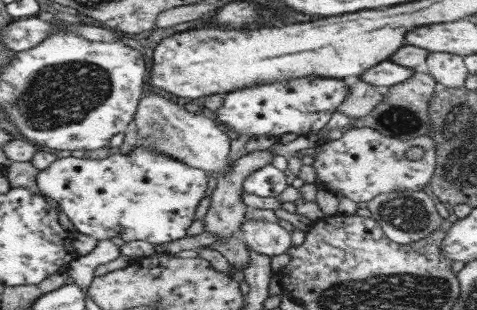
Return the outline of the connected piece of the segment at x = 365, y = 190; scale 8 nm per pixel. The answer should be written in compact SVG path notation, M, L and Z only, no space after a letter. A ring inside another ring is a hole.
M349 127L348 132L342 133L340 138L315 145L315 161L312 161L311 166L317 177L313 183L318 189L335 192L356 203L368 202L373 196L390 191L422 190L435 169L435 142L431 139L432 133L428 128L424 134L416 138L398 140L371 128ZM411 146L422 148L424 156L416 161L406 159L404 152Z

